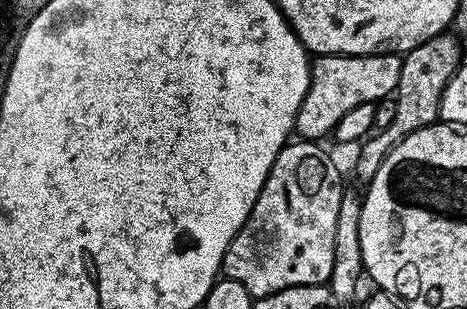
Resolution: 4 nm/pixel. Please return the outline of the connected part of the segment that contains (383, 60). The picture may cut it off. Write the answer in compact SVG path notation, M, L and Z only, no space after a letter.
M371 53L369 57L317 56L311 62L310 83L306 99L302 99L302 107L298 107L295 132L304 139L324 139L320 137L327 133L329 136L346 111L354 111L354 107L367 101L379 103L391 98L400 78L400 62L401 58L395 53Z

